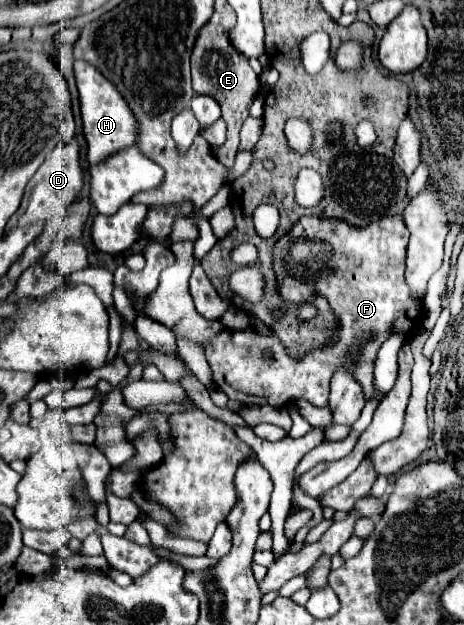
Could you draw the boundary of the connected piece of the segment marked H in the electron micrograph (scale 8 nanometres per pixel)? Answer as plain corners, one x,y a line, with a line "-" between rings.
74,60
74,78
80,94
80,114
82,114
82,126
84,126
84,138
88,142
88,162
96,164
108,158
110,154
132,146
136,142
138,124
132,116
126,100
116,90
116,86
106,80
92,64
84,60

